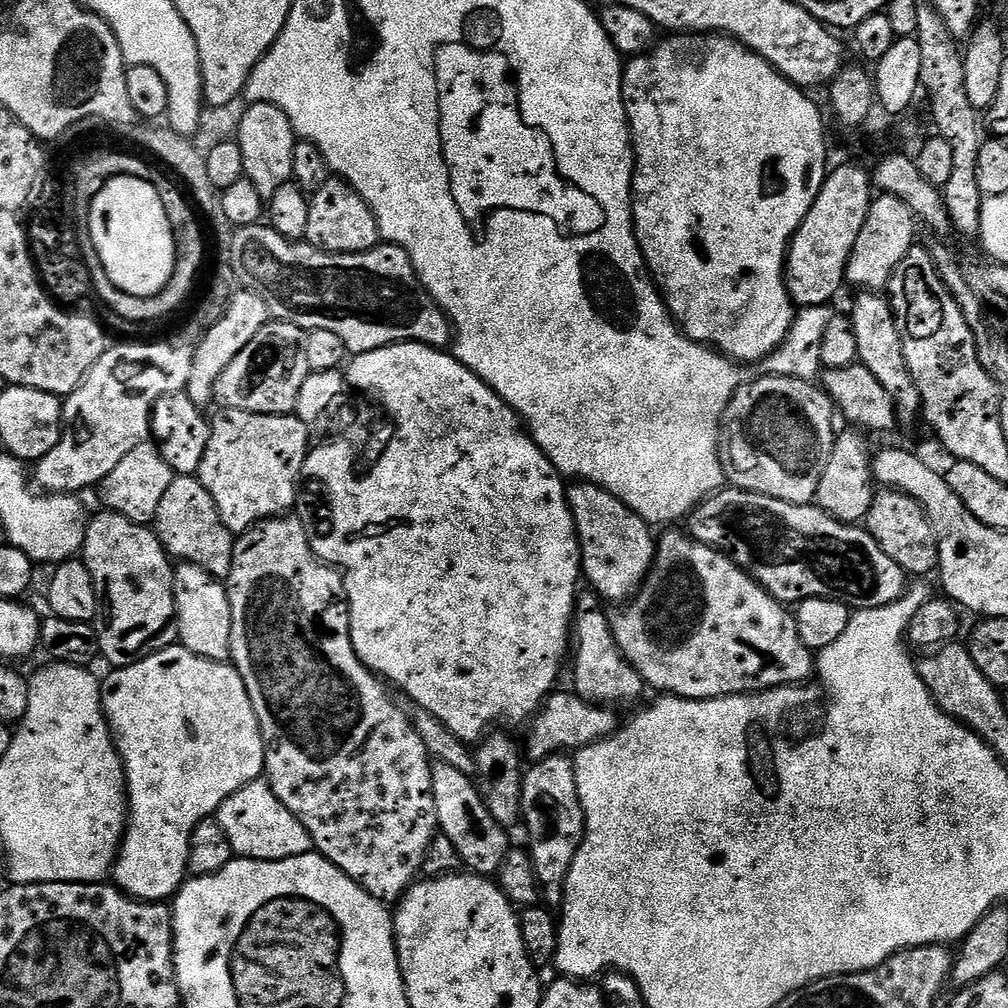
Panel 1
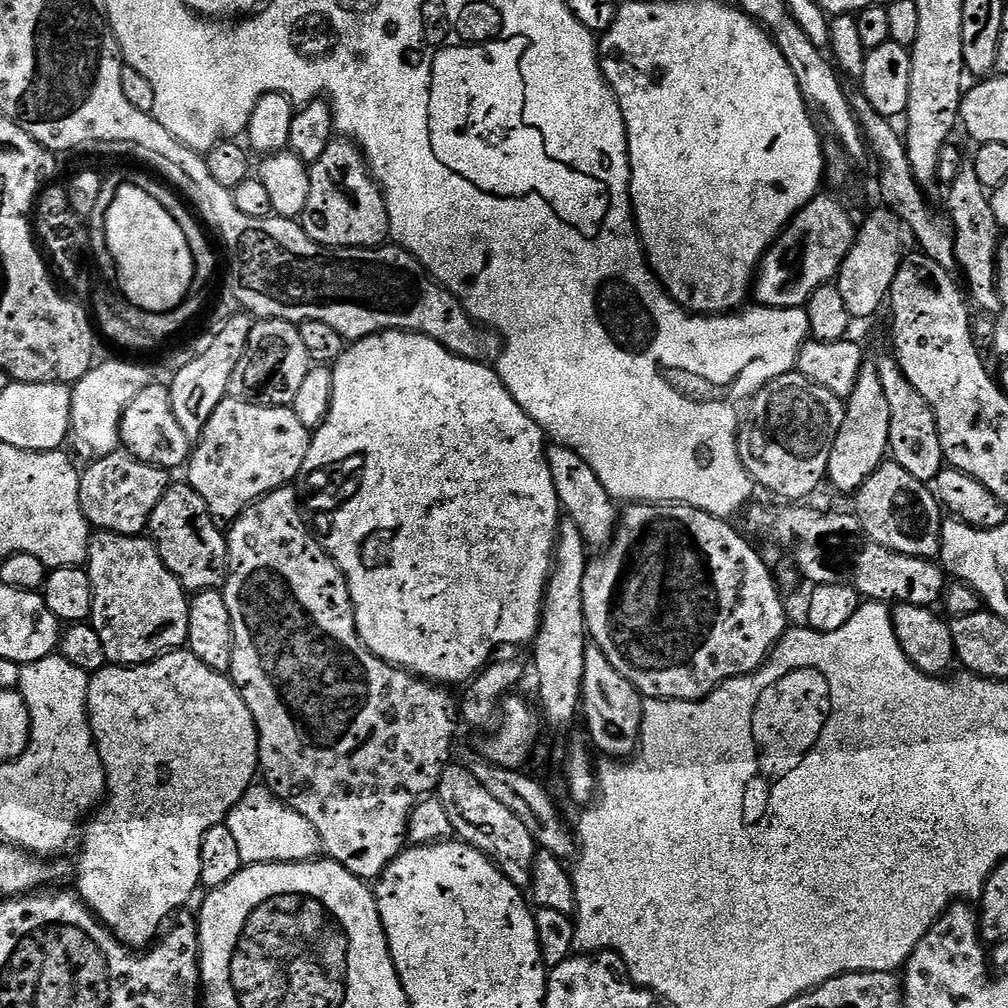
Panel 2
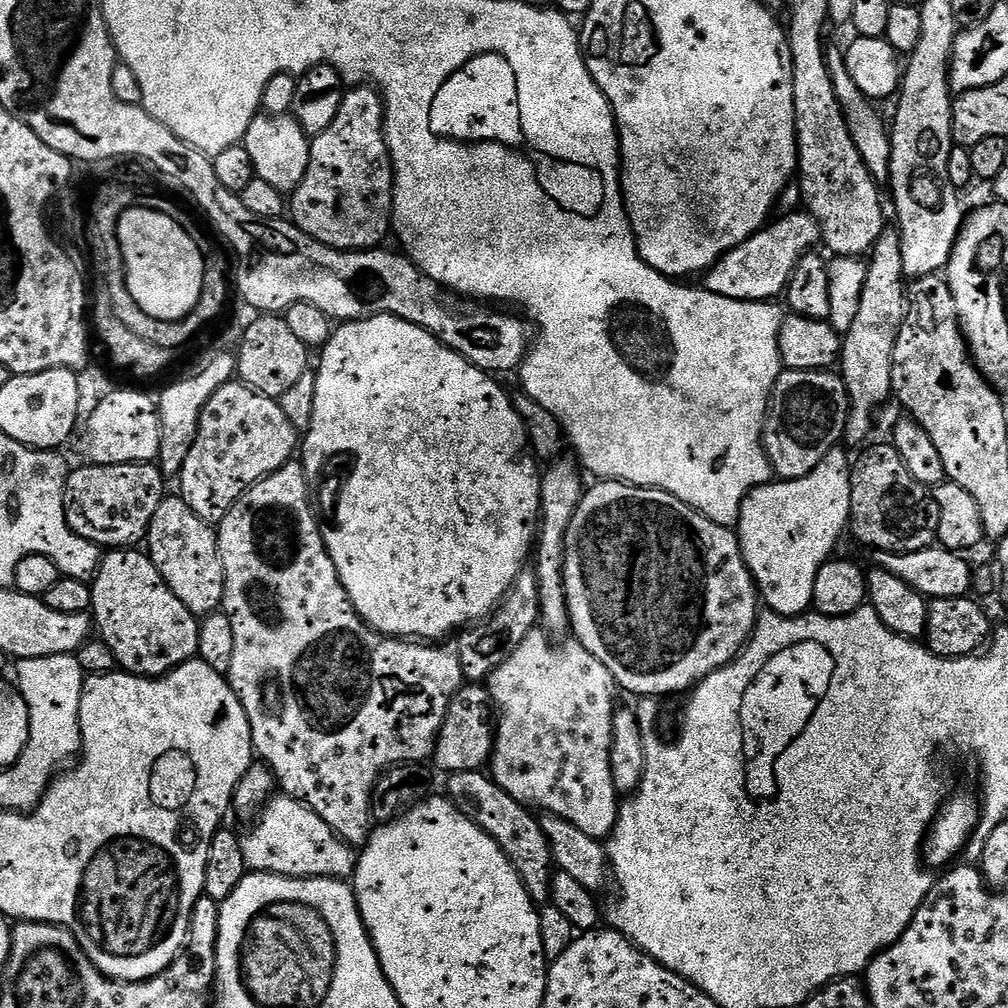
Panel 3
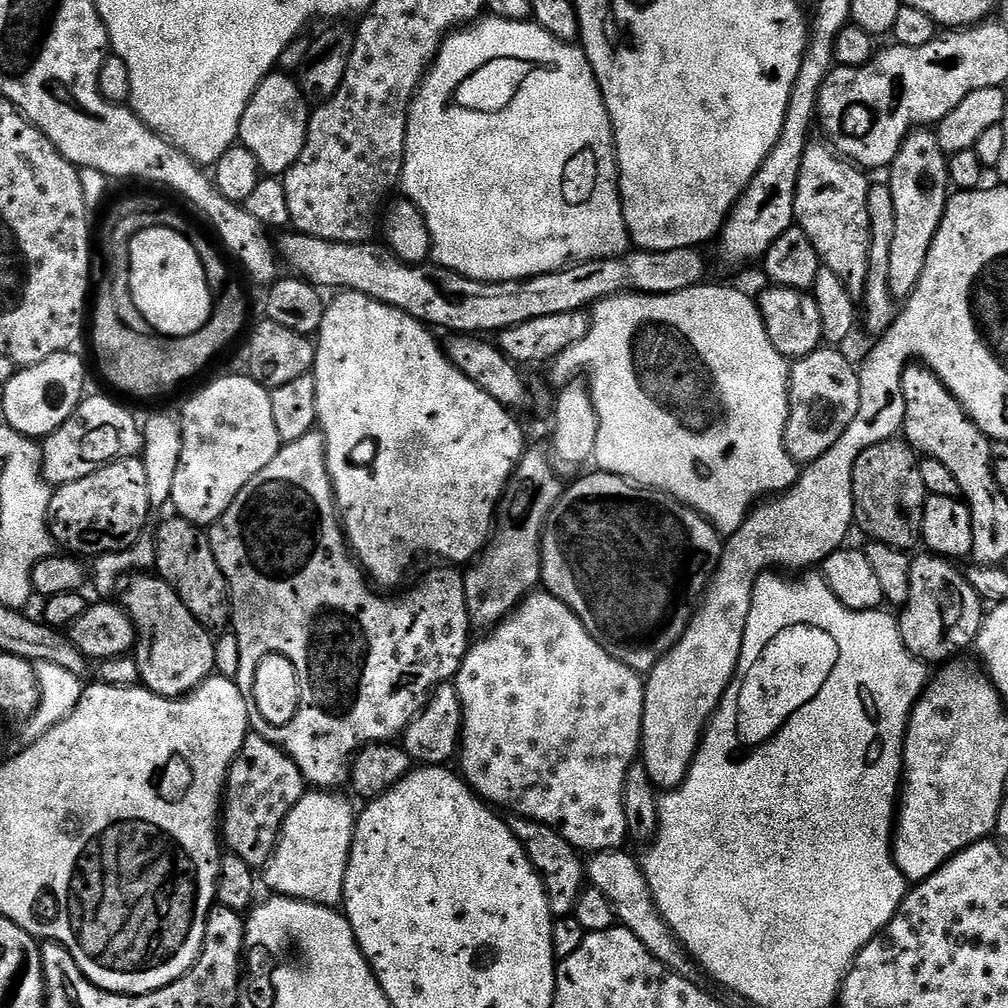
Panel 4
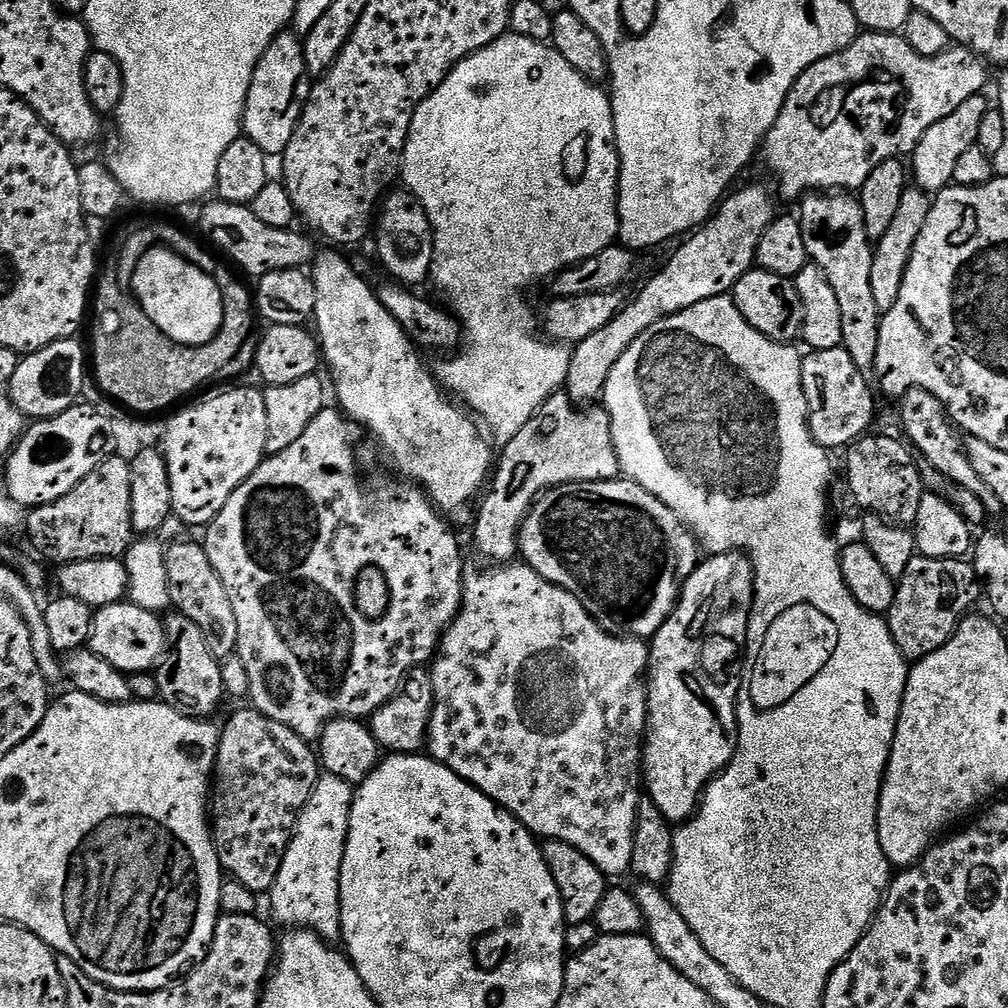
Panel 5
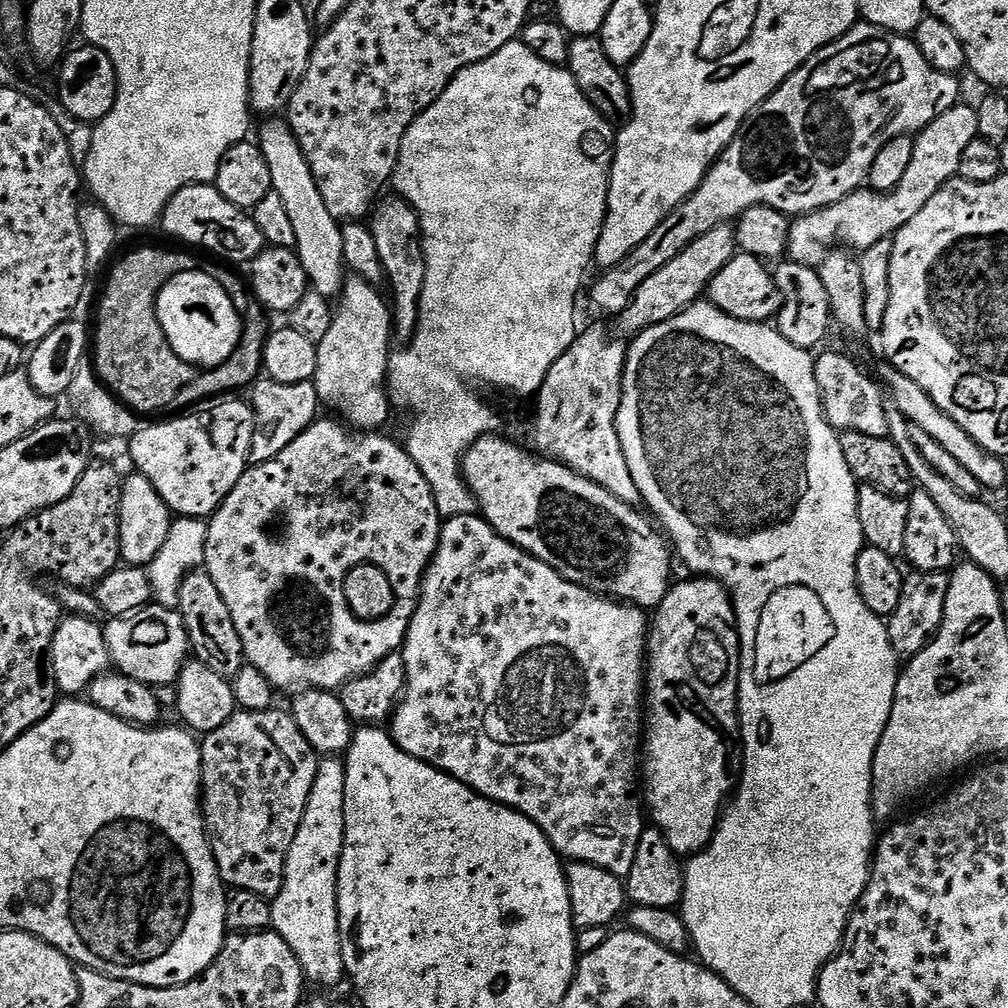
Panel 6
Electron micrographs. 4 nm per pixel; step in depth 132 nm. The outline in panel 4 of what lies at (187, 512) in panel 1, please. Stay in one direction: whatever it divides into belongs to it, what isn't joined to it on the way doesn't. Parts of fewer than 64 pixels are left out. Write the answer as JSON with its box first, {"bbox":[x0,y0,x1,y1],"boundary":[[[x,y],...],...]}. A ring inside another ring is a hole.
{"bbox":[154,518,232,630],"boundary":[[[171,518],[154,532],[156,541],[155,571],[182,598],[182,606],[206,629],[220,630],[232,619],[232,593],[214,558],[211,539],[189,520]]]}

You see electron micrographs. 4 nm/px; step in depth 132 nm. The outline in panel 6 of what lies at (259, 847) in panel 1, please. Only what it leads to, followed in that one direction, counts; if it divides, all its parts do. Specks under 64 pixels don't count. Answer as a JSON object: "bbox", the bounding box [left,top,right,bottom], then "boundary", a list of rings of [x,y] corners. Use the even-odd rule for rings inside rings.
{"bbox":[271,758,346,984],"boundary":[[[340,758],[321,759],[302,826],[294,834],[282,890],[271,901],[272,926],[294,950],[305,977],[316,984],[336,984],[345,979],[342,942],[338,926],[338,870],[346,834],[346,770]]]}

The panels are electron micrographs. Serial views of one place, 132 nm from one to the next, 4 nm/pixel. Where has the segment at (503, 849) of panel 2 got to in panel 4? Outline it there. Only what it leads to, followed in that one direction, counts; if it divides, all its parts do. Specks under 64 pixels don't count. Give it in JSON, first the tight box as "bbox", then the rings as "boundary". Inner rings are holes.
{"bbox":[510,815,586,917],"boundary":[[[513,815],[510,827],[512,833],[518,838],[518,842],[526,850],[534,870],[540,875],[553,917],[573,915],[578,906],[578,898],[586,887],[585,857],[574,845],[566,842],[566,838],[562,838],[562,834],[558,834],[558,830],[554,830],[542,822],[527,820],[525,816]]]}

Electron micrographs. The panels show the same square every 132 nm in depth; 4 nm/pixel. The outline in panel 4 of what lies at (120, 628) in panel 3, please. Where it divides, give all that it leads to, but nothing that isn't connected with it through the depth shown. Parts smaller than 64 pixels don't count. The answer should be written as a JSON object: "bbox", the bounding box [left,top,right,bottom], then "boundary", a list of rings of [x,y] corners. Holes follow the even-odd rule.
{"bbox":[122,575,216,700],"boundary":[[[133,575],[123,585],[123,592],[122,607],[136,627],[134,659],[138,662],[140,684],[167,700],[179,700],[196,691],[216,672],[213,633],[201,626],[186,606],[182,606],[182,598],[178,598],[175,590],[159,575]]]}

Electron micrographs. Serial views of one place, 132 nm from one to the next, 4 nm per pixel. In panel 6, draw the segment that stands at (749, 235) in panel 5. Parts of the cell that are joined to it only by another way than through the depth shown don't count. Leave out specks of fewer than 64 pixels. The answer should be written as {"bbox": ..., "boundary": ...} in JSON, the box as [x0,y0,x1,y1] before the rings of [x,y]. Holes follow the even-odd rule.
{"bbox":[618,223,737,337],"boundary":[[[731,223],[714,226],[714,230],[706,230],[702,238],[694,238],[694,242],[690,242],[686,250],[678,254],[678,258],[666,262],[662,270],[650,274],[650,278],[646,278],[646,282],[638,286],[638,290],[632,295],[630,306],[626,306],[626,310],[618,318],[618,324],[625,332],[623,335],[635,337],[655,324],[666,322],[680,312],[689,311],[693,307],[691,304],[707,293],[714,274],[718,274],[718,270],[722,270],[722,266],[726,266],[726,262],[730,262],[737,252],[736,229]]]}

